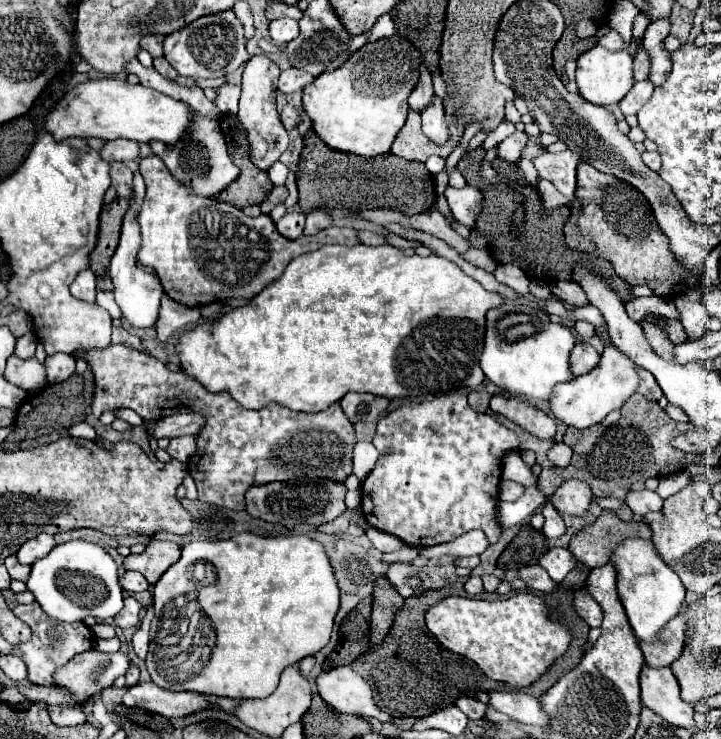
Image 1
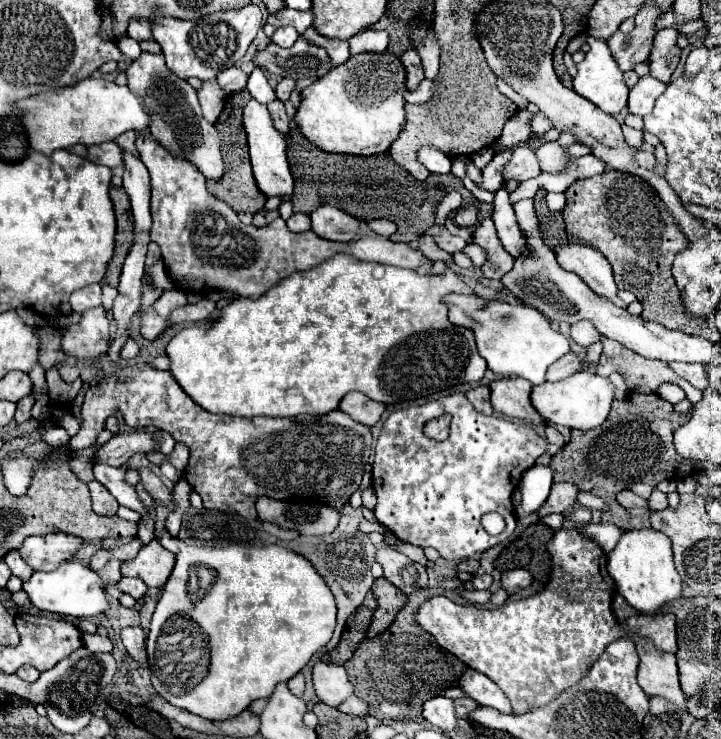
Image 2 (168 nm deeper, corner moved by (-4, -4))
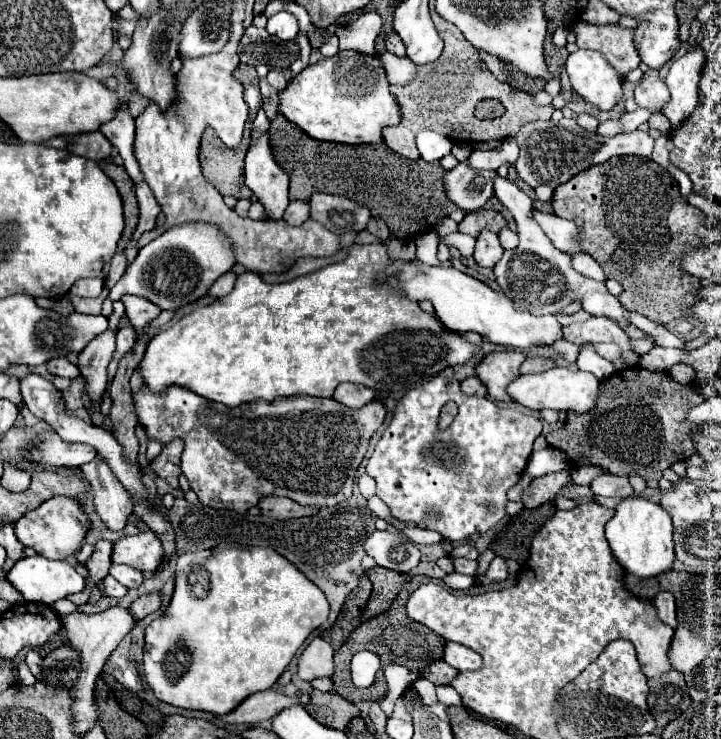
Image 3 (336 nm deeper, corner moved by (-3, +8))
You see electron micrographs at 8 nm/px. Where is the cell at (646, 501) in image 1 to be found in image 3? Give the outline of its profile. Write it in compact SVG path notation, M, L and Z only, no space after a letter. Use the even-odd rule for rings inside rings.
M601 474L589 484L591 492L595 496L615 496L615 498L627 498L633 496L633 488L629 484L627 476L615 476L615 474Z

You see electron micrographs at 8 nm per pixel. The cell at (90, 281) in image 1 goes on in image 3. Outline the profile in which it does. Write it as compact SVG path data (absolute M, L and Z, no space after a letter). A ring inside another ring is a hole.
M85 278L85 280L77 280L71 286L71 294L73 296L81 296L81 298L95 298L99 296L103 290L103 280L101 278Z

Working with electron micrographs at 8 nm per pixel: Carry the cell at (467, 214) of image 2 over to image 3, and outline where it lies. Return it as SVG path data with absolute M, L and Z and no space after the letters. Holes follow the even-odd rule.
M459 162L443 176L443 190L461 210L479 210L493 196L493 176L495 172L475 172L465 162Z

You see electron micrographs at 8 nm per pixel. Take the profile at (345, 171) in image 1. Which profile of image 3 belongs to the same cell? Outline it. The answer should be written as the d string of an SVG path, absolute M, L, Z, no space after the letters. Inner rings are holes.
M277 114L275 120L271 120L271 136L269 138L271 138L271 148L273 148L275 162L291 178L291 184L289 184L289 198L291 200L307 202L313 192L327 192L327 194L345 196L349 200L355 200L359 206L369 208L373 218L381 218L389 226L391 238L411 240L417 234L429 232L431 224L427 222L427 216L429 216L433 198L439 202L443 216L449 216L456 209L456 206L453 206L449 199L445 198L443 182L441 182L443 176L445 176L445 170L441 168L439 162L425 162L425 160L403 158L403 156L391 152L385 146L385 142L355 146L347 144L343 146L343 144L335 142L317 142L317 140L309 138L299 126L295 126L287 118L283 118L281 114Z

